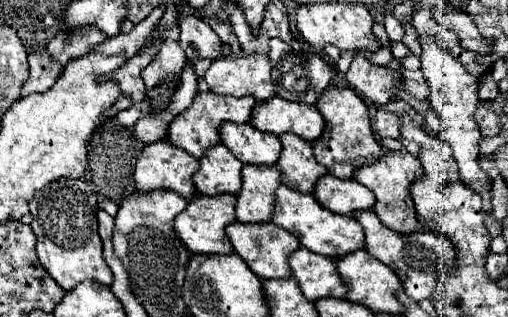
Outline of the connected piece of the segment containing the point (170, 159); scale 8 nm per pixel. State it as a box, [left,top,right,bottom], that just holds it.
[135,140,199,200]

